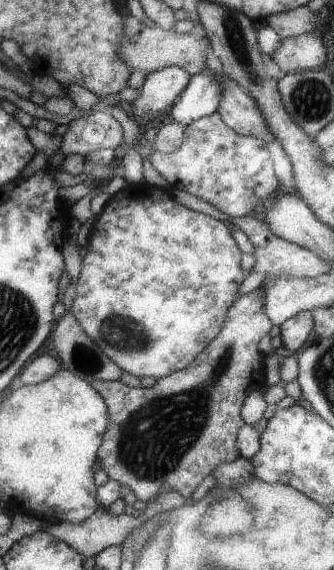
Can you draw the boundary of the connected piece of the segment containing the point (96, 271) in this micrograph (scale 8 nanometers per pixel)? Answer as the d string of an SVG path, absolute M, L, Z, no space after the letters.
M145 182L128 183L124 188L109 195L89 230L88 243L85 246L86 252L81 259L79 277L75 284L75 296L73 296L70 307L71 314L79 323L81 330L97 344L113 364L133 376L153 376L158 379L189 365L222 332L227 313L237 298L235 294L239 292L239 284L243 280L243 272L239 268L241 256L239 256L238 246L235 246L236 242L233 242L234 237L227 230L227 226L223 224L223 221L217 222L217 220L213 220L213 217L209 218L209 216L203 216L203 213L187 210L184 205L181 206L179 202L171 200L171 194L167 194L165 188L157 188Z

